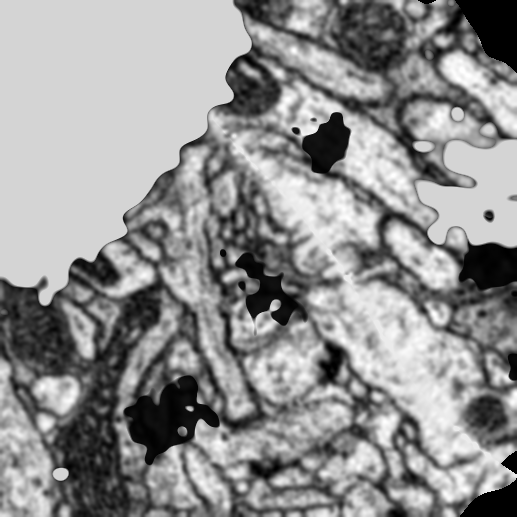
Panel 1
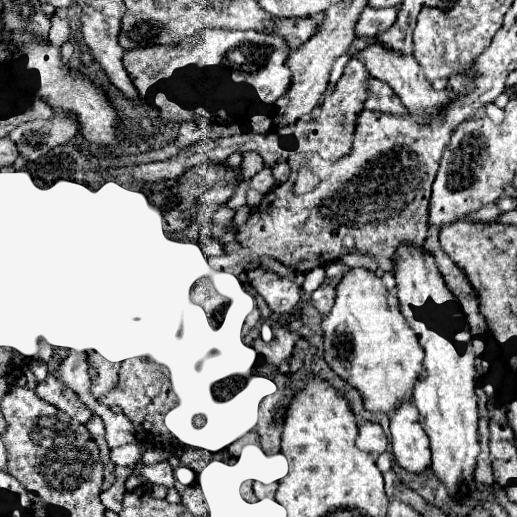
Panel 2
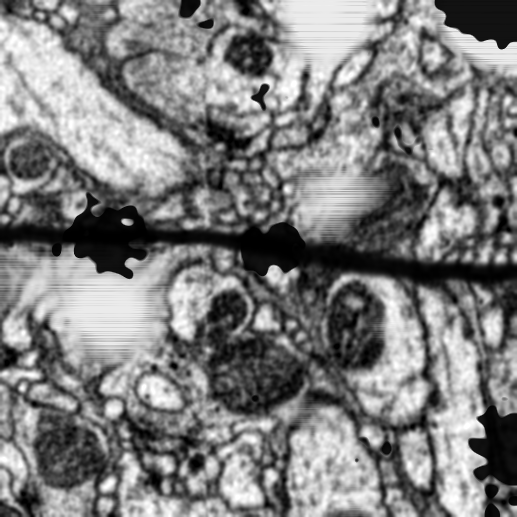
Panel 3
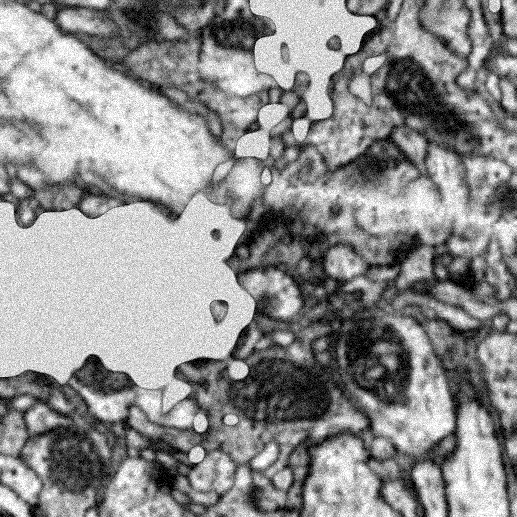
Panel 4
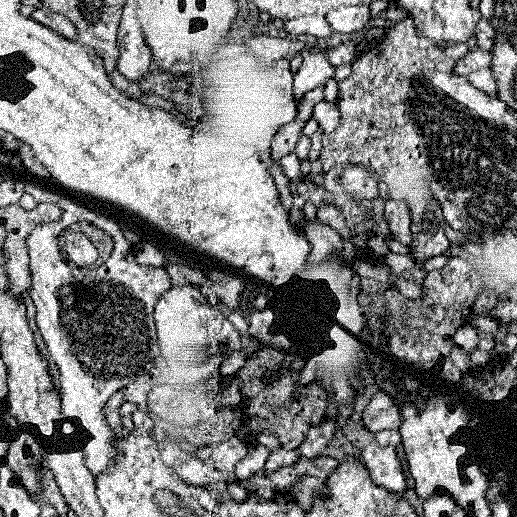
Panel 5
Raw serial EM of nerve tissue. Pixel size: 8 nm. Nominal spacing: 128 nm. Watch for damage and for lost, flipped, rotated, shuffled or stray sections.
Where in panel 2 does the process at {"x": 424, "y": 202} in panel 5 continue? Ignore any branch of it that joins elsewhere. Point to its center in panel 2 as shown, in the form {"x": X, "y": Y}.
{"x": 381, "y": 98}

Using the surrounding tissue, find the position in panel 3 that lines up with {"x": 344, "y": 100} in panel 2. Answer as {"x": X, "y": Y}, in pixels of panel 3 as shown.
{"x": 343, "y": 118}

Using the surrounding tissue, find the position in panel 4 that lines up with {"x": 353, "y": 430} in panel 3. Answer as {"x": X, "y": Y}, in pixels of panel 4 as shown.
{"x": 362, "y": 441}

